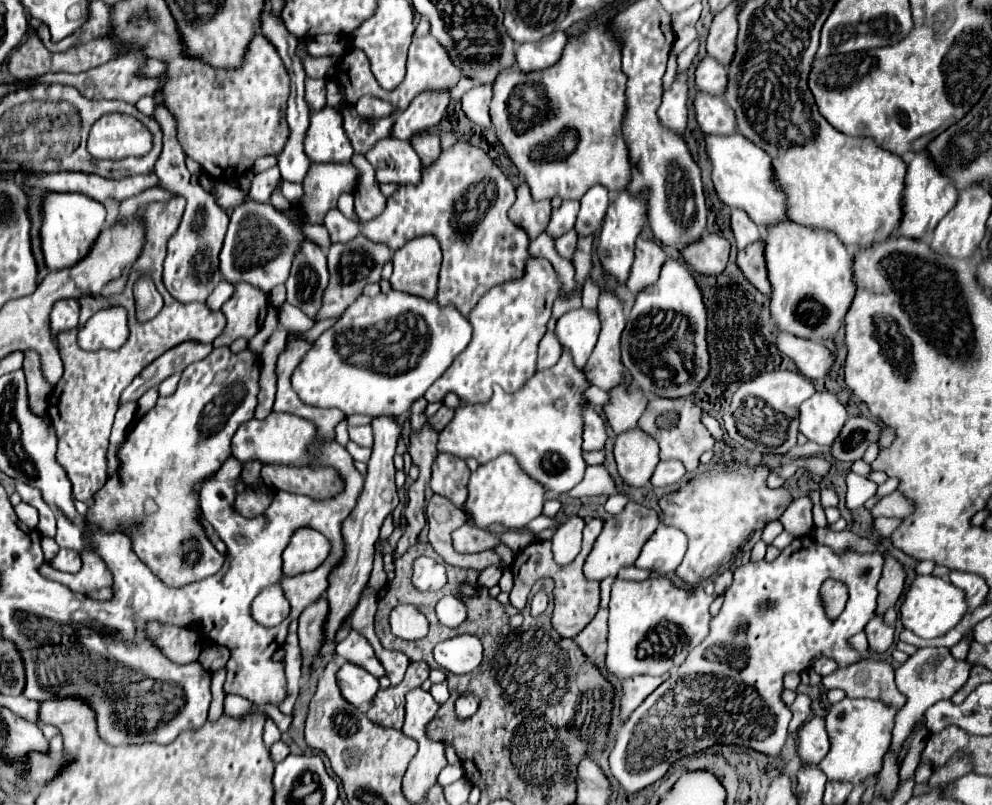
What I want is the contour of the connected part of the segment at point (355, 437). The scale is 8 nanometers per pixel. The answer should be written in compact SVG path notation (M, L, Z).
M368 424L368 426L354 426L354 428L350 426L348 432L350 432L350 440L356 442L358 446L372 448L372 444L374 444L374 434L372 434L372 426L370 426L370 424Z

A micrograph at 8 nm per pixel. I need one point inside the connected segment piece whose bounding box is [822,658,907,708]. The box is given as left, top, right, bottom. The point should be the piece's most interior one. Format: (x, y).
(869, 678)

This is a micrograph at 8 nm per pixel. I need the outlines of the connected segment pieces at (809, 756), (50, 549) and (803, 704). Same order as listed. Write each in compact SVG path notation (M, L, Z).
M814 716L810 722L806 722L798 734L798 754L802 762L818 764L830 750L828 732L824 726L822 716Z
M42 536L42 542L40 542L40 544L42 544L42 550L44 550L44 560L46 560L46 562L52 560L52 558L56 556L56 552L60 550L54 538L46 538L46 536Z
M798 694L796 702L790 706L790 710L792 710L792 722L790 722L790 728L788 728L790 734L798 732L800 726L804 724L804 720L810 716L810 712L812 712L810 704L812 702L810 702L810 698L806 694Z

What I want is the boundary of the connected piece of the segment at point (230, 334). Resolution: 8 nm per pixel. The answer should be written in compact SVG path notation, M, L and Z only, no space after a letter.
M240 282L230 300L222 306L222 314L226 316L226 328L212 342L212 346L230 346L236 338L250 340L252 336L256 336L264 324L266 306L268 298L266 294L262 294L262 290Z

